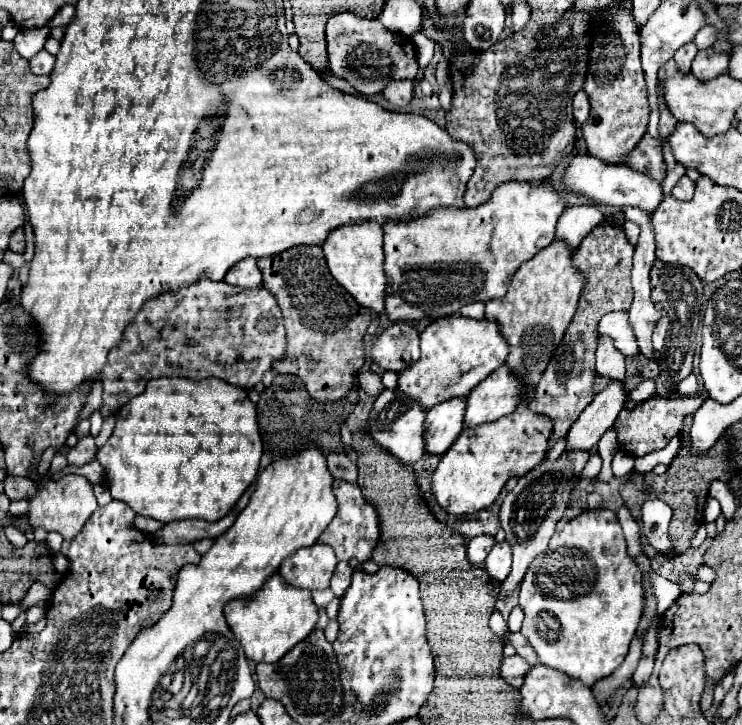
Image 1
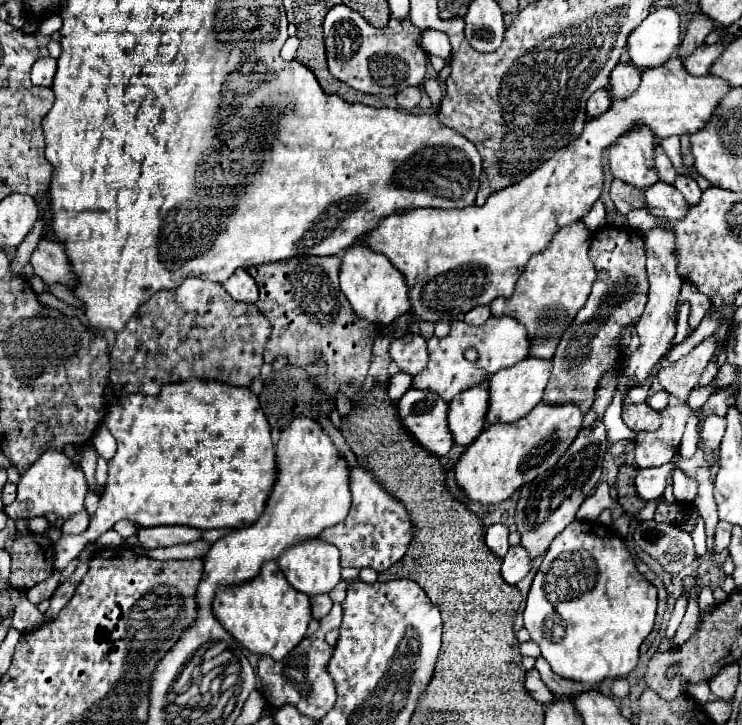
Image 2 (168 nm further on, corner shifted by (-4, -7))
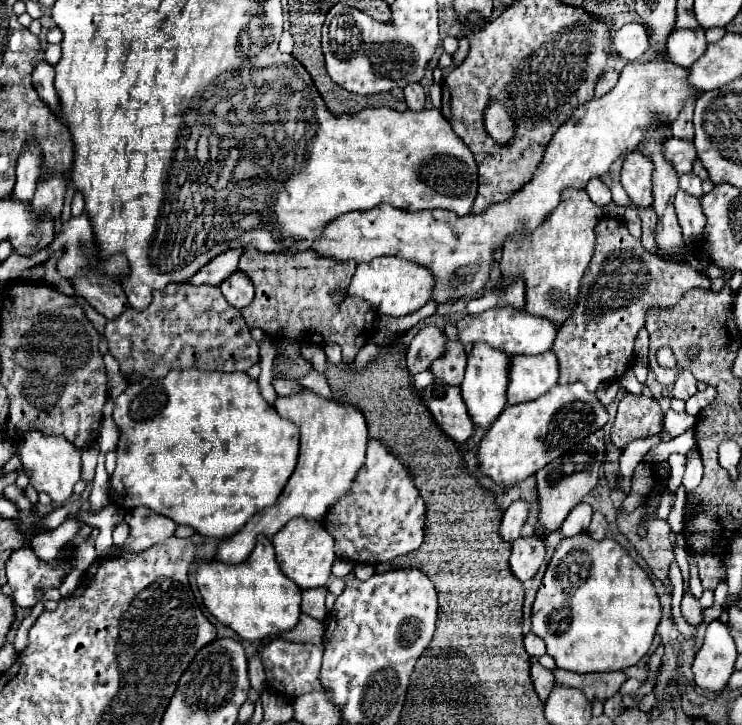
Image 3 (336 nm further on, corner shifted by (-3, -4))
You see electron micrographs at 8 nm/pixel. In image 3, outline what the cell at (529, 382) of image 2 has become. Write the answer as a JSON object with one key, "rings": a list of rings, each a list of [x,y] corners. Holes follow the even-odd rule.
{"rings":[[[553,351],[511,357],[507,405],[511,407],[541,397],[557,383],[557,377],[557,357]]]}

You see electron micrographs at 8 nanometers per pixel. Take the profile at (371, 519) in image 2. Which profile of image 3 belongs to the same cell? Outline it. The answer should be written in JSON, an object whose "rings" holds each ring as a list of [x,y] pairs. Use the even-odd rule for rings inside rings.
{"rings":[[[369,441],[365,463],[351,485],[351,495],[345,495],[329,509],[323,525],[335,539],[337,557],[377,565],[419,549],[423,543],[425,503],[407,469],[379,441]]]}

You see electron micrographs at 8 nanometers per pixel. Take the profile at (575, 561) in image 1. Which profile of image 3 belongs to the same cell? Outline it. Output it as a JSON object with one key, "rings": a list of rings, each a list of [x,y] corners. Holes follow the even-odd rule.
{"rings":[[[579,533],[563,539],[547,565],[531,611],[531,631],[545,641],[547,655],[555,659],[559,669],[573,673],[623,671],[637,665],[649,651],[659,619],[661,605],[647,571],[641,569],[617,541],[595,541],[587,533]]]}

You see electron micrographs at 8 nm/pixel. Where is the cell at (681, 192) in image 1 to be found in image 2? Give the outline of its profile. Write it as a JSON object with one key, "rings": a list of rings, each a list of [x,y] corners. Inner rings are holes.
{"rings":[[[678,176],[676,182],[674,182],[674,186],[684,194],[684,198],[688,200],[688,204],[694,206],[694,204],[700,202],[700,194],[702,194],[702,190],[698,188],[698,184],[696,184],[694,178],[690,178],[690,176]]]}

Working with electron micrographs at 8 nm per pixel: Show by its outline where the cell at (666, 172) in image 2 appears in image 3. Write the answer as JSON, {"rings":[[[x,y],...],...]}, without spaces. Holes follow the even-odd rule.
{"rings":[[[669,137],[663,141],[663,157],[667,159],[667,163],[673,165],[675,173],[681,177],[683,173],[691,171],[691,163],[697,155],[691,141]]]}

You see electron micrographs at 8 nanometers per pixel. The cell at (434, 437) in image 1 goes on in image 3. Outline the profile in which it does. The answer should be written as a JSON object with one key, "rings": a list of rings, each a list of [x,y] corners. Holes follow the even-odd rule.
{"rings":[[[475,343],[473,353],[467,359],[465,379],[461,383],[461,395],[463,395],[467,413],[471,415],[471,421],[475,423],[475,427],[489,427],[499,417],[499,413],[505,409],[507,365],[509,365],[509,357],[503,351],[495,351],[493,347],[485,343]]]}

